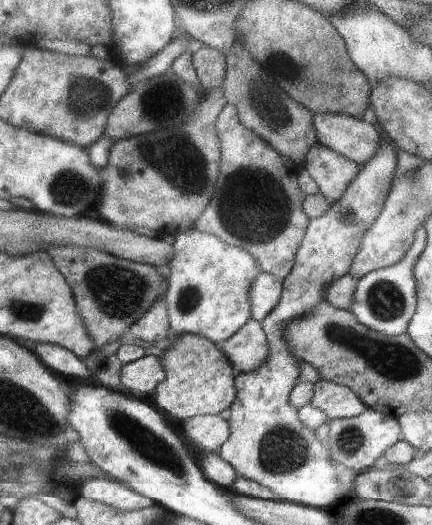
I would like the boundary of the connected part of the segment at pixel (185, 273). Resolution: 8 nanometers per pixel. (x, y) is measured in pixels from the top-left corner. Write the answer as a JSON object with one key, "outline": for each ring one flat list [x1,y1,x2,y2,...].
{"outline":[[185,229,172,244,172,264,166,268,170,284,166,290,166,306,170,332,174,336,192,334,208,338,220,346,251,319,248,290,261,273,249,252,226,244,218,236,195,229]]}

